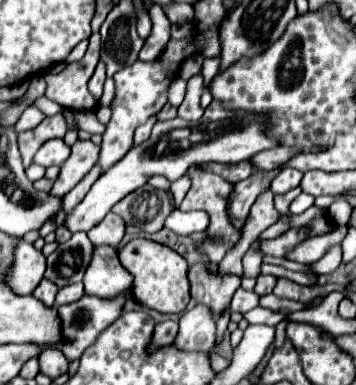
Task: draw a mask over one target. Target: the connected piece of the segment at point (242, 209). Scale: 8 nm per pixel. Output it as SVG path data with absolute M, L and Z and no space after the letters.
M270 170L270 172L262 172L260 176L254 174L254 176L234 184L234 192L230 194L230 218L234 220L234 224L244 226L244 220L246 220L256 196L270 186L270 182L276 174L278 174L278 170Z

